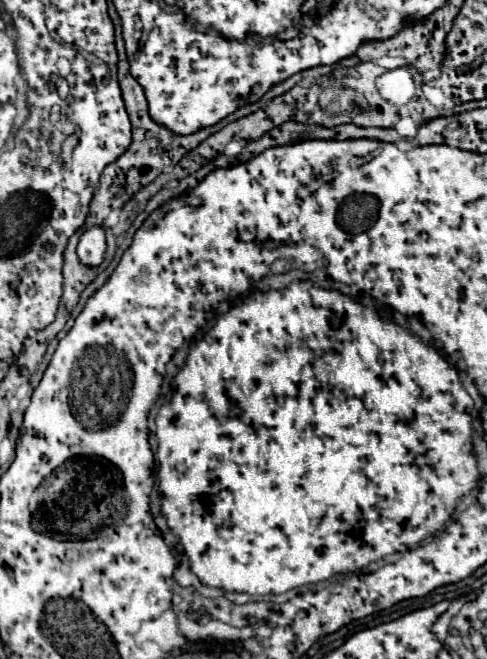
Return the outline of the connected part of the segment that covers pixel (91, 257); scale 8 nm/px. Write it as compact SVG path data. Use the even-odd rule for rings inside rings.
M92 226L88 228L78 242L78 258L82 264L98 266L106 252L106 240L104 240L104 228Z

